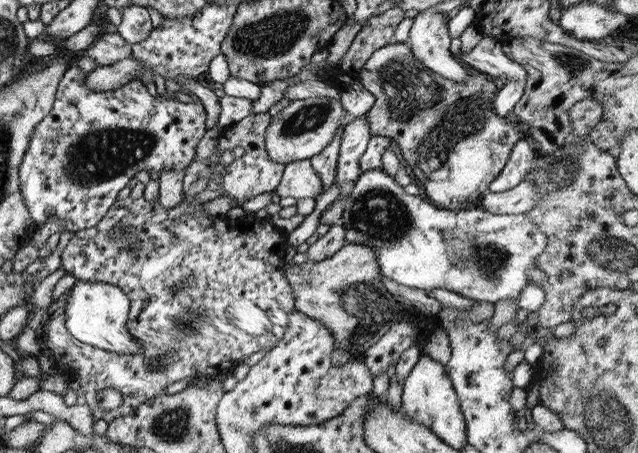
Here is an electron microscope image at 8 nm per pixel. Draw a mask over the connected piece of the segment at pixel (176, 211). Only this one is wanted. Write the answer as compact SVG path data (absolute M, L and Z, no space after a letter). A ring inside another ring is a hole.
M198 159L198 161L191 162L185 169L185 176L183 179L183 200L175 205L173 208L163 208L158 198L155 200L147 200L144 196L138 199L117 199L108 210L108 213L100 220L100 223L95 227L88 229L81 229L74 232L74 236L68 241L64 251L61 255L61 265L64 267L66 273L73 275L76 279L93 282L104 282L112 285L117 285L118 289L122 289L122 293L128 297L131 301L131 307L127 315L127 328L128 331L139 340L141 348L137 351L137 354L115 354L114 352L106 352L104 350L98 350L91 345L82 343L77 340L65 326L65 312L58 315L54 319L49 319L47 323L41 327L42 331L47 337L47 346L45 349L41 349L41 353L46 354L51 360L54 361L56 368L59 369L59 373L65 376L70 375L71 372L77 372L79 374L80 387L83 393L94 393L94 391L103 391L103 389L118 390L122 394L122 405L116 409L104 412L97 411L96 423L100 419L105 419L107 423L111 422L114 418L120 417L120 415L129 414L134 408L137 408L141 403L147 402L149 399L155 398L158 395L164 393L168 385L176 383L176 381L182 381L182 379L214 379L220 373L226 373L234 369L235 366L242 363L244 359L250 357L253 353L258 353L264 349L270 350L282 339L288 327L289 313L296 311L295 300L292 297L292 289L286 279L284 263L286 257L286 250L289 247L289 242L284 235L283 231L280 231L274 224L266 223L266 229L220 229L220 227L214 227L218 219L214 219L212 215L206 215L203 211L188 212L187 210L203 205L202 202L195 200L198 197L198 193L202 193L205 189L212 186L212 175L216 175L216 169L210 166L208 159ZM113 227L123 227L125 231L129 231L135 239L137 239L137 248L131 250L126 246L123 246L120 242L111 240L109 231Z

